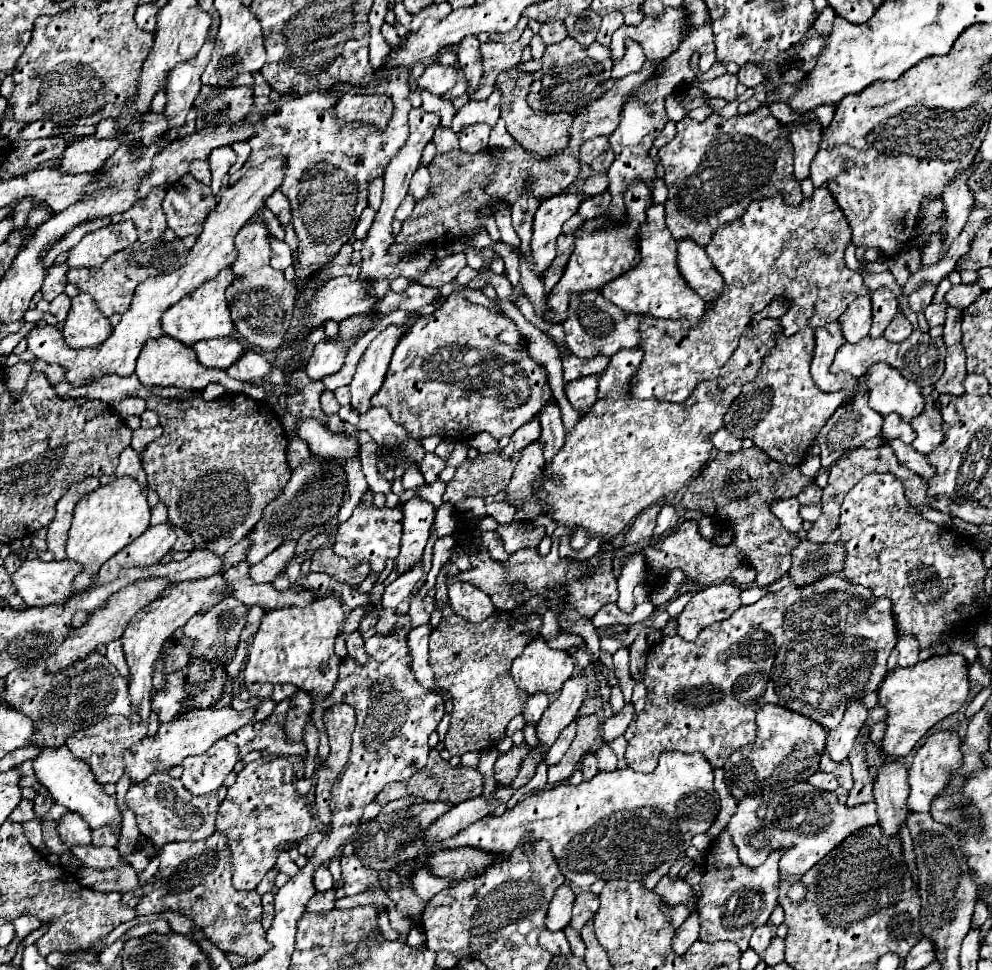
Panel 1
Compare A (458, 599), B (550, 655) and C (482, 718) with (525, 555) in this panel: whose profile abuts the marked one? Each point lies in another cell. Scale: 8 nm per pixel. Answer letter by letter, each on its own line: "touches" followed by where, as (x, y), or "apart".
A: touches (476, 587)
B: apart
C: touches (504, 610)

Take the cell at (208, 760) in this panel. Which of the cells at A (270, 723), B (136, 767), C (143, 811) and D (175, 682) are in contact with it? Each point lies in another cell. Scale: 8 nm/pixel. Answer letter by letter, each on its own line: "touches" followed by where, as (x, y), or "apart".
A: touches (235, 745)
B: touches (204, 751)
C: touches (191, 792)
D: apart

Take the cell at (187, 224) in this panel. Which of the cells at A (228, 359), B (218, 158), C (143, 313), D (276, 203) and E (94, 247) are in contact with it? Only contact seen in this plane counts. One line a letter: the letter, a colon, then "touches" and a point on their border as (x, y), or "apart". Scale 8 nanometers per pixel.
A: apart
B: touches (212, 192)
C: touches (207, 216)
D: apart
E: apart

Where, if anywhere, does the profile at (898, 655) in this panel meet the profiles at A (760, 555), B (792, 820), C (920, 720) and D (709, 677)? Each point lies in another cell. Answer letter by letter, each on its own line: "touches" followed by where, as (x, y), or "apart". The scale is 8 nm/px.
A: apart
B: apart
C: touches (903, 667)
D: touches (889, 655)

